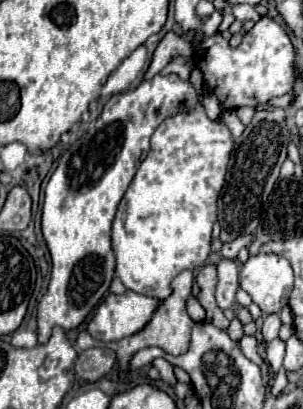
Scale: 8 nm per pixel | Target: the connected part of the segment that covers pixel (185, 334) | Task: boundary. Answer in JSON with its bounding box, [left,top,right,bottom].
[76,271,194,373]

